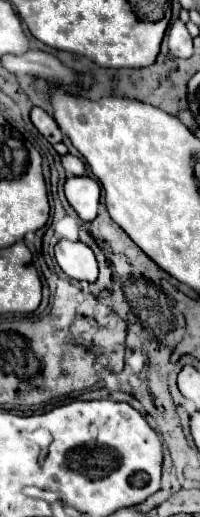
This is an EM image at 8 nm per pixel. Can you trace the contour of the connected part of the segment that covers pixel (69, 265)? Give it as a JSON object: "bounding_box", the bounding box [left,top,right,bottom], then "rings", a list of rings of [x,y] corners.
{"bounding_box":[56,240,98,282],"rings":[[[60,240],[56,244],[56,260],[60,268],[78,282],[96,282],[98,278],[98,262],[94,252],[84,242]]]}

